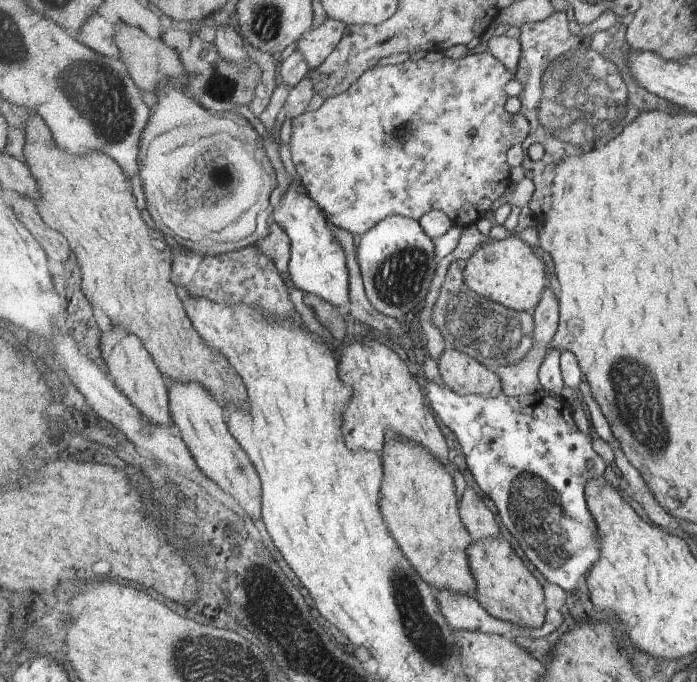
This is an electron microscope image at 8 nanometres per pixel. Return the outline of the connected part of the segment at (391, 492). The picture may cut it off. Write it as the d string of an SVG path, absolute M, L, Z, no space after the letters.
M388 433L383 462L385 486L381 492L381 514L385 516L384 522L388 525L388 530L391 530L401 551L407 556L416 572L435 591L461 592L477 599L477 580L469 568L468 558L472 536L460 514L460 502L455 492L451 465L445 466L445 463L434 458L425 448L394 433Z

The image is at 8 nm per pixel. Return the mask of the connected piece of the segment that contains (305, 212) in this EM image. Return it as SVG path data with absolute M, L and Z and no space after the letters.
M292 180L287 195L273 212L276 222L287 232L292 243L289 271L293 283L305 293L319 296L333 307L346 312L350 303L350 273L346 255L337 241L323 210L308 196L303 184Z

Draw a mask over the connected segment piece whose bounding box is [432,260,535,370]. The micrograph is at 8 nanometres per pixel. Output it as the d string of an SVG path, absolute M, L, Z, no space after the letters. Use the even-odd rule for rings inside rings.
M459 262L451 266L449 282L445 284L449 290L439 288L439 293L433 304L435 314L433 320L441 334L445 336L446 345L485 363L493 370L501 368L502 365L521 364L523 358L529 356L535 346L535 316L527 314L526 311L517 311L503 304L499 304L486 296L471 291L463 276L466 262ZM447 298L449 304L446 306Z

